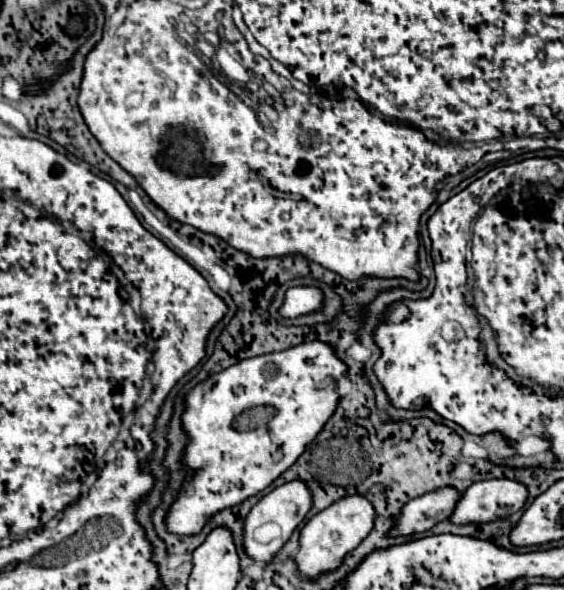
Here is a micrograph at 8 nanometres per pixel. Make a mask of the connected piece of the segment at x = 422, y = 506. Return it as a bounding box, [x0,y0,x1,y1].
[393,487,463,535]

